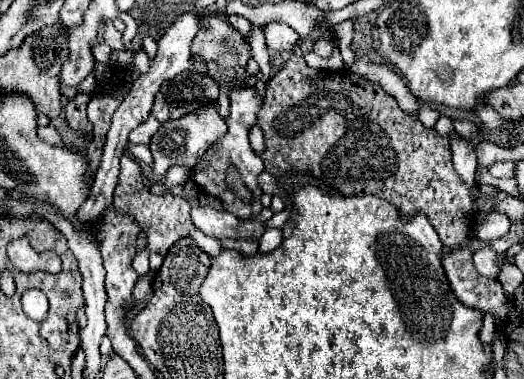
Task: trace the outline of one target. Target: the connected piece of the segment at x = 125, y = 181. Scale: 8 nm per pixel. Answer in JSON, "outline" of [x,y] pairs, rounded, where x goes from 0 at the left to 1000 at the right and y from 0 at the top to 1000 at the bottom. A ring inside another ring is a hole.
{"outline":[[[248,414],[229,420],[229,467],[225,467],[225,493],[218,504],[218,546],[248,562],[260,578],[260,588],[267,594],[267,615],[279,625],[290,715],[305,710],[328,641],[336,641],[347,625],[366,625],[374,636],[374,646],[385,662],[393,662],[405,683],[412,683],[427,662],[427,652],[416,631],[393,625],[382,604],[370,604],[370,588],[363,583],[363,530],[347,515],[328,515],[328,509],[313,509],[313,515],[286,509],[286,499],[279,493],[279,483],[271,472],[267,435]]]}

